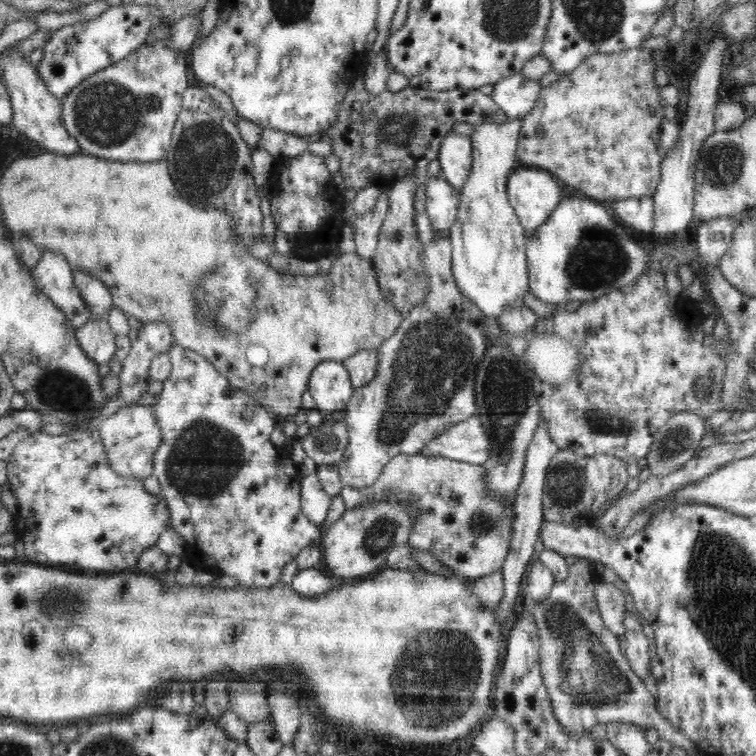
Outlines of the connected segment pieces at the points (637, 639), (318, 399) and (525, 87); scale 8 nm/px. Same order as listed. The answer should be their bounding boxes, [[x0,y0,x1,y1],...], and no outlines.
[[621,611,650,680],[307,362,354,410],[491,72,543,121]]

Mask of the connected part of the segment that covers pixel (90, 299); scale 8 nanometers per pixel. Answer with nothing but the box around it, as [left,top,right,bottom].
[73,269,114,319]

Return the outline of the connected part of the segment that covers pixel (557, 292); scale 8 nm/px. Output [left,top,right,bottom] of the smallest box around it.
[526,196,648,304]

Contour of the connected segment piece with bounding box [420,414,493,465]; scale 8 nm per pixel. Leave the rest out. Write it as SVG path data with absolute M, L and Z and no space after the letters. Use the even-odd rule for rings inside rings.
M476 414L448 426L445 431L428 442L420 453L436 457L467 462L470 464L485 464L490 457L490 436Z

